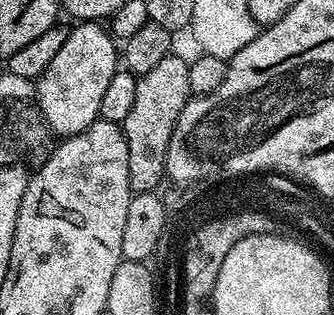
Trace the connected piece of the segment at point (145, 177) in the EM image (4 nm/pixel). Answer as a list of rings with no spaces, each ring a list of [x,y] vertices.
[[[170,52],[148,73],[137,77],[136,96],[122,129],[128,146],[128,167],[136,192],[153,187],[164,177],[164,156],[168,151],[170,136],[192,93],[189,88],[189,61]]]

